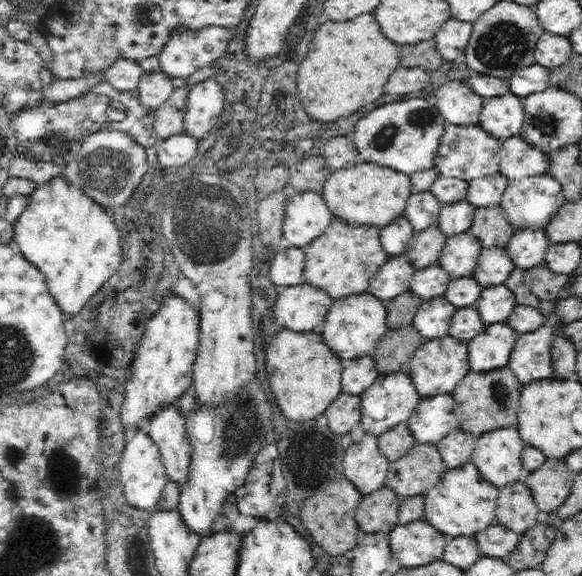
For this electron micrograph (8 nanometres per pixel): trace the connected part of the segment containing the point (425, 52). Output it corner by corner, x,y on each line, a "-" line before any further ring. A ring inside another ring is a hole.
426,40
400,47
400,67
406,69
420,68
425,72
428,69
438,69
443,58
435,48
435,40

